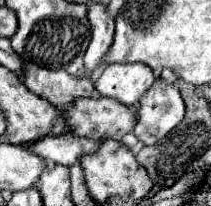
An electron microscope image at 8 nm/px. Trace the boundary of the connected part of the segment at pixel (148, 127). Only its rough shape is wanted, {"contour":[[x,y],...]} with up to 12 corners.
{"contour":[[155,81],[133,129],[155,145],[185,117],[175,85]]}

